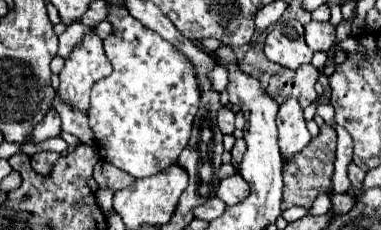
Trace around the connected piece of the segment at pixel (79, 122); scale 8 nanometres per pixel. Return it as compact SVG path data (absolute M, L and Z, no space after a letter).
M56 95L56 99L54 99L54 109L56 109L56 111L60 113L60 117L62 117L62 131L78 137L82 143L92 143L94 141L94 134L86 113L70 107L70 105L64 103L58 95Z

